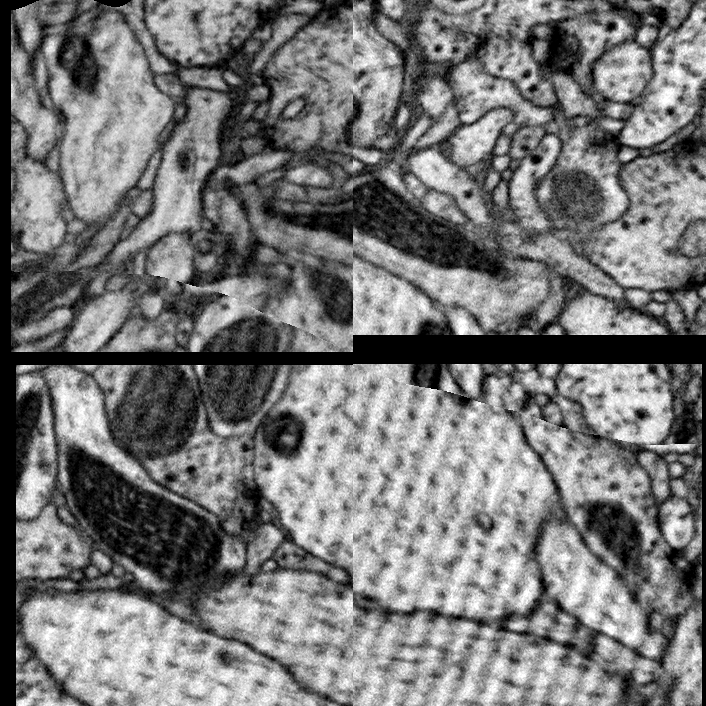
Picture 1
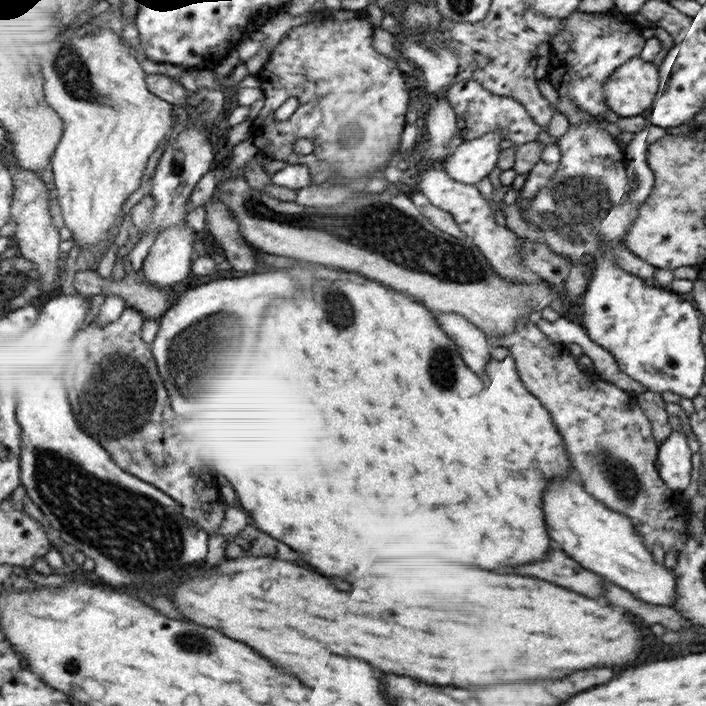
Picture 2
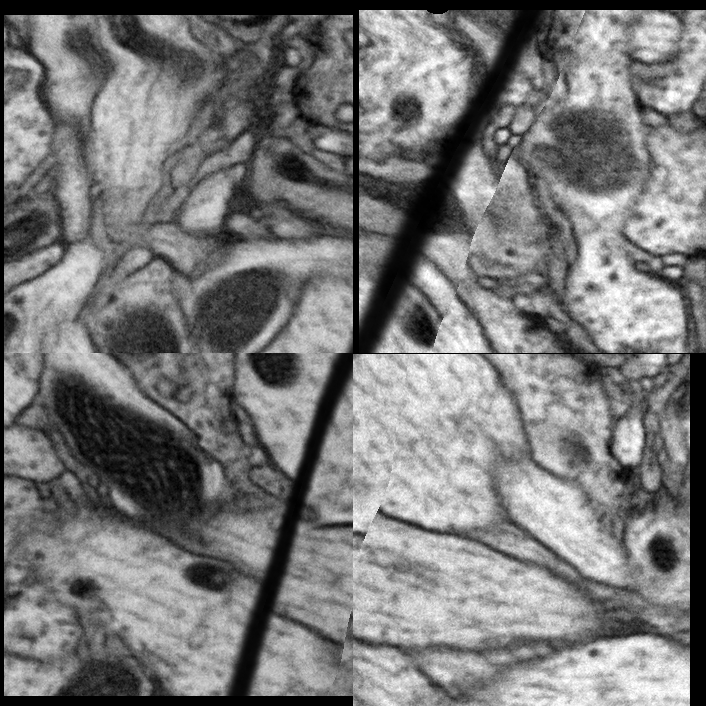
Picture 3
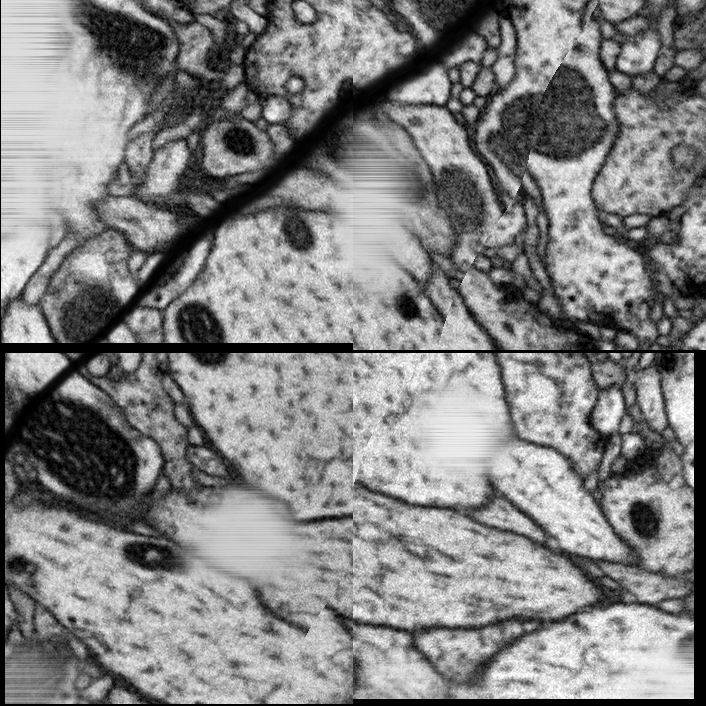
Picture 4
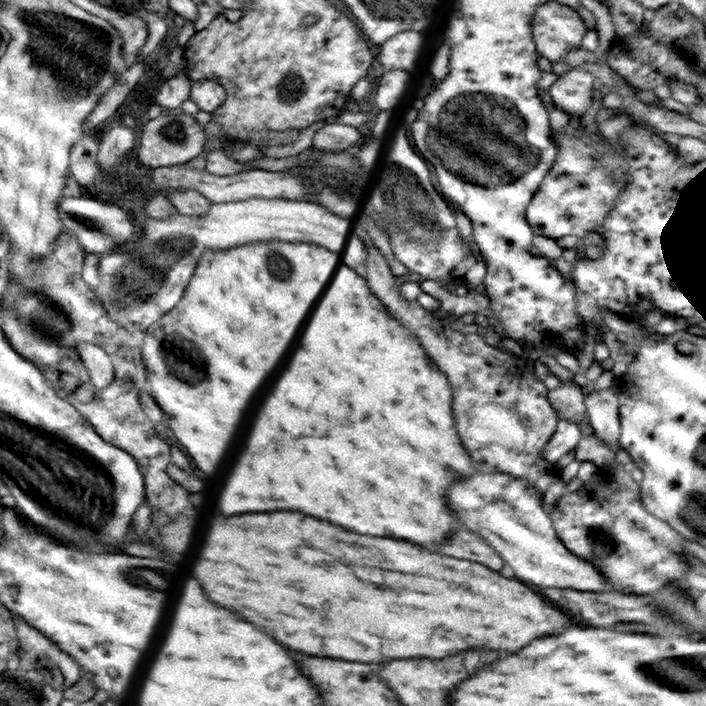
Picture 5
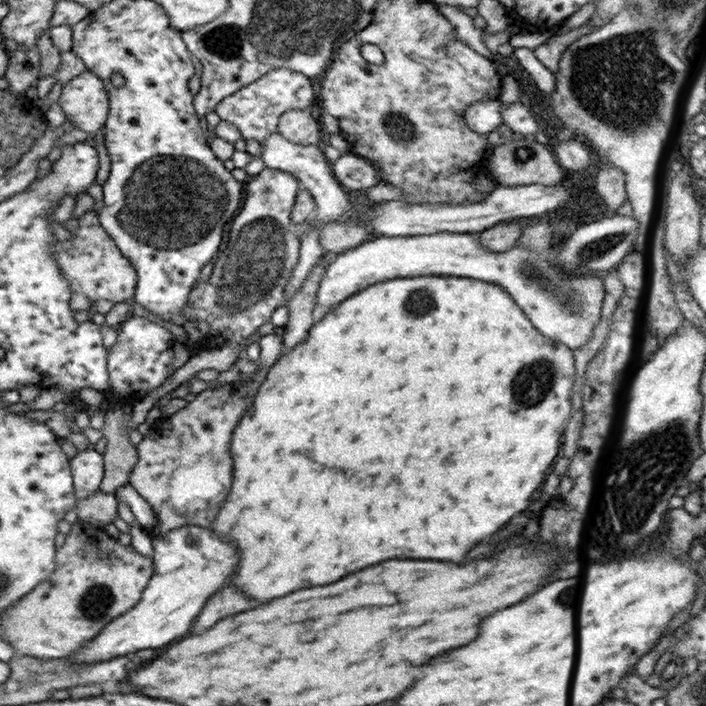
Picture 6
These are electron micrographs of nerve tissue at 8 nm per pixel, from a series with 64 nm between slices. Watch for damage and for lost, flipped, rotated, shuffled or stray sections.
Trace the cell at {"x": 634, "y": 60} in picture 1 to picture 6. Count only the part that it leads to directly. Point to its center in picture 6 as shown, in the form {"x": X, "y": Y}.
{"x": 84, "y": 101}

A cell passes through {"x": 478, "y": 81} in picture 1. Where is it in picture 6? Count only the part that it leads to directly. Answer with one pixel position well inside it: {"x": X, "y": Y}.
{"x": 254, "y": 109}

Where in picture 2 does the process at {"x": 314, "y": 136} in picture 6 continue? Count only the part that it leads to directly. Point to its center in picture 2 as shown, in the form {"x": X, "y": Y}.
{"x": 442, "y": 121}

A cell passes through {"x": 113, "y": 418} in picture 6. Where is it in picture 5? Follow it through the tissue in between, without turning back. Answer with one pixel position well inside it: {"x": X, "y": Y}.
{"x": 567, "y": 400}

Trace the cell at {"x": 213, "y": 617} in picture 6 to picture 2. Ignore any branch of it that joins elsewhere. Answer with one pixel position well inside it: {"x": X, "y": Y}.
{"x": 558, "y": 569}

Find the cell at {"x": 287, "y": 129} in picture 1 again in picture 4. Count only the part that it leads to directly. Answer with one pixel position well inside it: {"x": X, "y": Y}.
{"x": 356, "y": 72}

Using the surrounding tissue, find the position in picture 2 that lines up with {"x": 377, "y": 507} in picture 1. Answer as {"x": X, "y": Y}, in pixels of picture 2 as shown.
{"x": 357, "y": 488}

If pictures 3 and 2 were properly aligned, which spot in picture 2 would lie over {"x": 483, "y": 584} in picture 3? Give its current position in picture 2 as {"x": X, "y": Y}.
{"x": 545, "y": 619}

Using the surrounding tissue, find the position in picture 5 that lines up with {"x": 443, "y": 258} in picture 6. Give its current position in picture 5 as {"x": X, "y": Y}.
{"x": 256, "y": 228}

